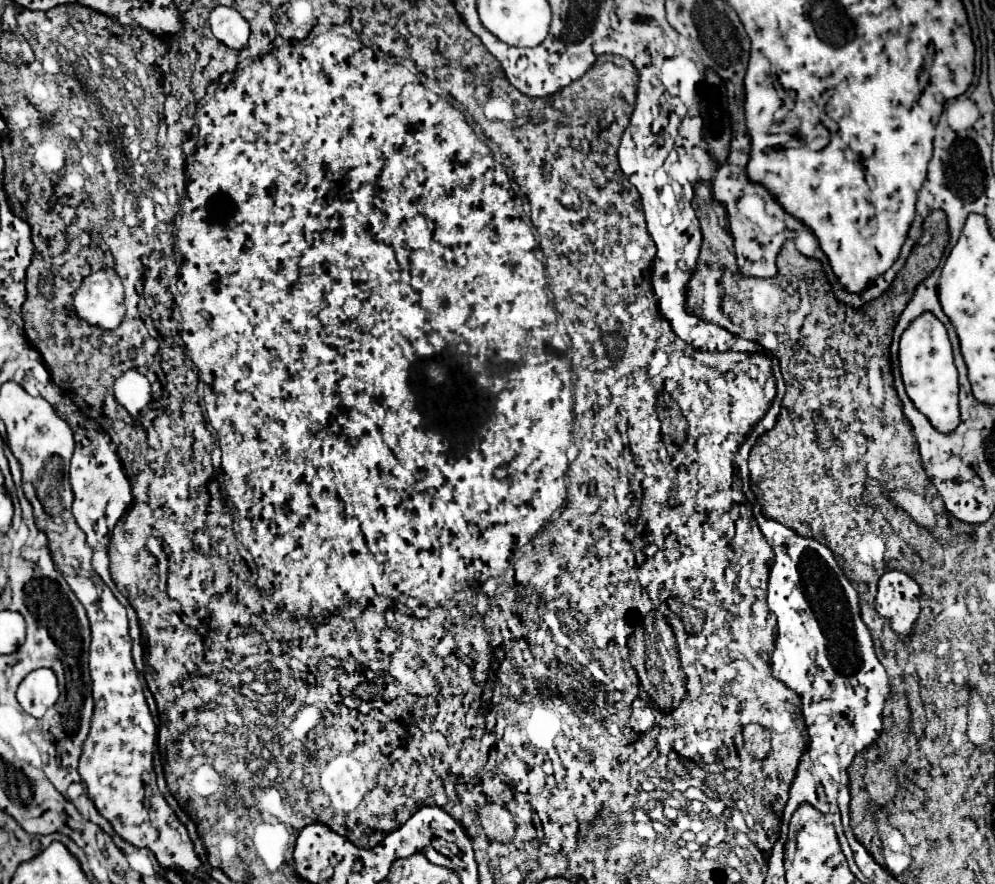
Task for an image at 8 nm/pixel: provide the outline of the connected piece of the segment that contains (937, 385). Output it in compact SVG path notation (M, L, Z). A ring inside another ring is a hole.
M921 314L921 318L909 324L909 328L903 332L899 344L899 360L907 396L913 400L917 410L921 410L939 432L955 430L959 424L957 368L953 364L947 330L933 314Z

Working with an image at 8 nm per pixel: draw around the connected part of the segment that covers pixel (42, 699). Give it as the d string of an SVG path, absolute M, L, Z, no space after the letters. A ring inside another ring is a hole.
M39 668L27 674L17 690L19 704L27 714L35 718L43 718L43 714L57 702L57 698L59 698L57 676L49 668Z

